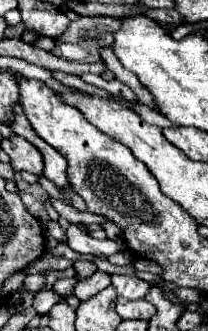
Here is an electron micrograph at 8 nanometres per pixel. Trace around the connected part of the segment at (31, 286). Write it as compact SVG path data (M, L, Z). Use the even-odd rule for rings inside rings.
M42 273L26 275L24 285L26 285L26 289L28 289L28 291L40 291L40 289L44 289L44 285L46 285L46 277L44 277Z

